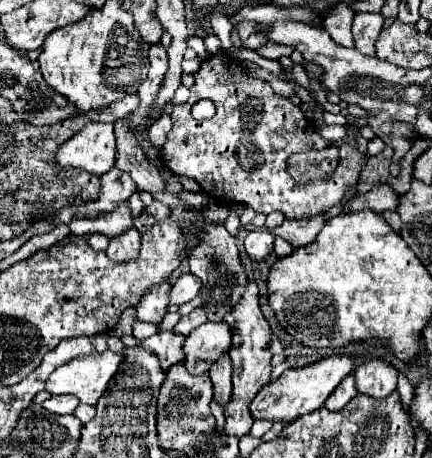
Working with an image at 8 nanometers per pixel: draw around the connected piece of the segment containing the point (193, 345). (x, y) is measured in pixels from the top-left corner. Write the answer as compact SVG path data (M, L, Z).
M207 321L193 329L183 343L185 367L193 373L205 373L231 347L231 329L225 321Z

